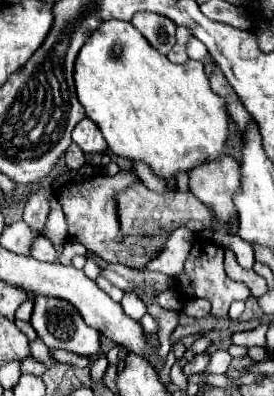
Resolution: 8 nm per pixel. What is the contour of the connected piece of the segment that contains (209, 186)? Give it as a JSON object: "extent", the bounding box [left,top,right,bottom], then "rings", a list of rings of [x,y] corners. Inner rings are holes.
{"extent":[189,154,239,232],"rings":[[[227,154],[217,162],[201,162],[189,172],[189,190],[215,212],[219,232],[225,232],[227,220],[237,214],[233,194],[239,190],[239,178],[239,164]]]}

